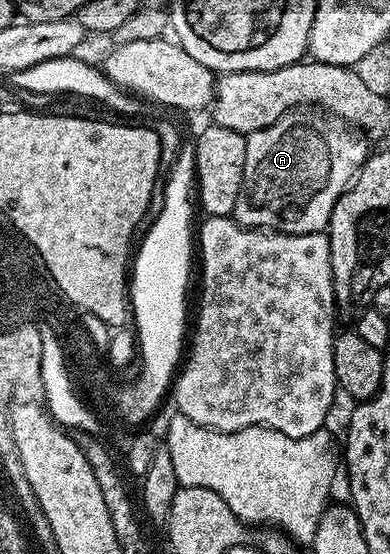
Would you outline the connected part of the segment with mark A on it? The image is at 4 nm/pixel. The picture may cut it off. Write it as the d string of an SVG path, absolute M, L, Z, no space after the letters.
M316 106L292 107L275 125L248 135L243 185L231 216L238 227L282 231L285 235L328 228L339 197L367 158L367 150L348 126L328 121L333 122Z

